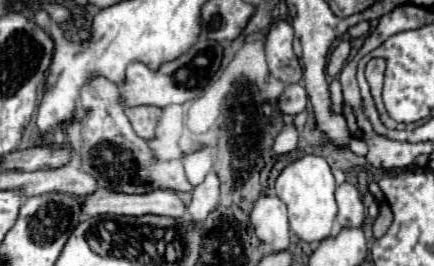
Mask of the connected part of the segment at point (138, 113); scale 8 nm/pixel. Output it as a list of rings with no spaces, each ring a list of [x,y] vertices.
[[[138,106],[138,108],[126,108],[126,116],[134,128],[134,132],[140,138],[152,138],[154,136],[154,126],[160,116],[160,108],[154,106]]]

